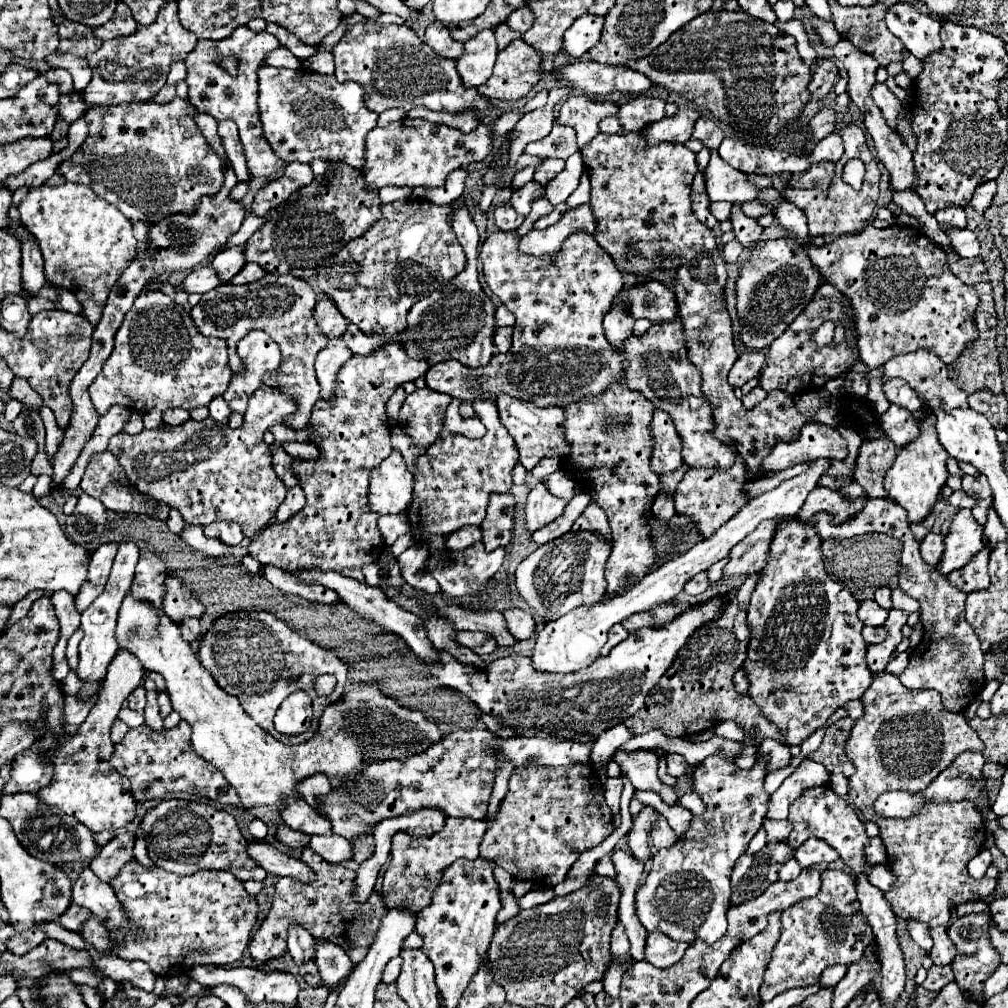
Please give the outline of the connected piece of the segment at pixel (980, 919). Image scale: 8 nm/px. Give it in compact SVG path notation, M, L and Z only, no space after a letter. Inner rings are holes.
M967 914L963 918L957 918L949 928L947 934L951 938L951 942L957 948L957 954L953 958L953 972L955 972L955 982L959 984L959 988L963 992L969 992L971 998L979 1000L983 982L995 972L995 968L999 966L999 954L995 952L995 948L989 942L989 924L987 924L987 916L983 914Z

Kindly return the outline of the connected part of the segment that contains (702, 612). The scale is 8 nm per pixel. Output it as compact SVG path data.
M713 598L677 616L663 628L641 628L631 632L621 644L617 644L605 658L599 656L589 668L571 674L537 672L531 658L509 654L487 662L485 668L463 664L445 650L437 650L437 662L419 660L421 666L439 678L447 688L459 690L469 696L485 714L497 716L505 726L513 728L517 736L601 736L605 730L623 724L633 716L647 696L647 692L665 674L665 668L677 656L677 650L687 638L705 622L717 620L723 612L723 602Z

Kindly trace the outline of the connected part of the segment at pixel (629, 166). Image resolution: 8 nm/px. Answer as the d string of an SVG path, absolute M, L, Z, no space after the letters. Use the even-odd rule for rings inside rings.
M641 132L637 134L597 134L589 146L583 150L583 162L587 168L591 168L591 208L597 216L597 232L595 240L611 254L615 264L621 272L637 272L647 274L647 280L659 280L667 288L675 290L677 296L677 310L685 326L685 338L687 338L687 350L689 360L701 370L703 376L703 394L709 398L713 408L713 420L717 424L715 436L721 442L733 440L737 444L737 452L745 458L749 476L755 476L759 470L761 460L765 454L769 454L769 448L777 440L791 440L797 436L801 426L805 422L813 422L815 412L799 414L795 410L793 398L789 398L783 390L767 392L767 398L757 404L757 408L743 408L741 400L733 394L733 388L729 388L727 372L731 370L735 362L735 346L733 346L733 330L731 330L731 318L725 310L725 280L727 280L727 268L725 260L717 248L715 234L711 228L707 228L703 222L697 220L697 216L691 210L691 182L693 176L699 172L695 154L687 150L681 144L667 144L657 150L655 146L647 146ZM633 240L633 244L641 244L641 248L635 250L635 256L629 256L627 244Z

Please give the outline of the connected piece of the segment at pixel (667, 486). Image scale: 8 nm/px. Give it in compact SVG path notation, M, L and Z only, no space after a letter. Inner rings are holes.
M685 464L685 466L681 466L681 470L677 470L677 472L659 476L659 488L661 488L661 490L667 490L669 494L673 494L675 488L677 488L677 484L679 484L679 480L683 478L683 472L687 472L687 468L689 468L689 466Z

